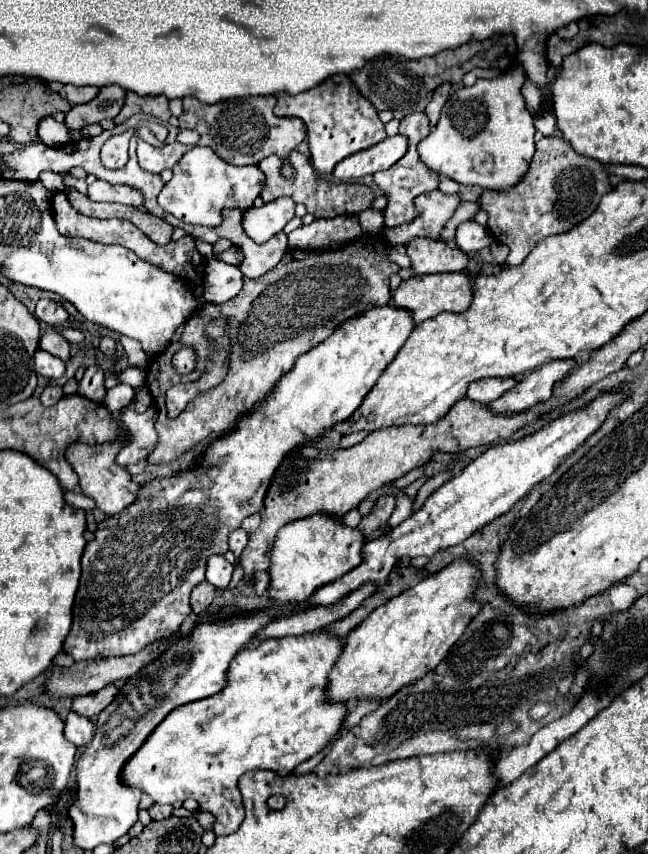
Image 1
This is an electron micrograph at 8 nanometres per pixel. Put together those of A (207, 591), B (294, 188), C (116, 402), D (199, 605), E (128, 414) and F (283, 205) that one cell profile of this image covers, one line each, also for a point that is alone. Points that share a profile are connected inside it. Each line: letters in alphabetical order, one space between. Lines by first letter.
A D
B
C
E
F

